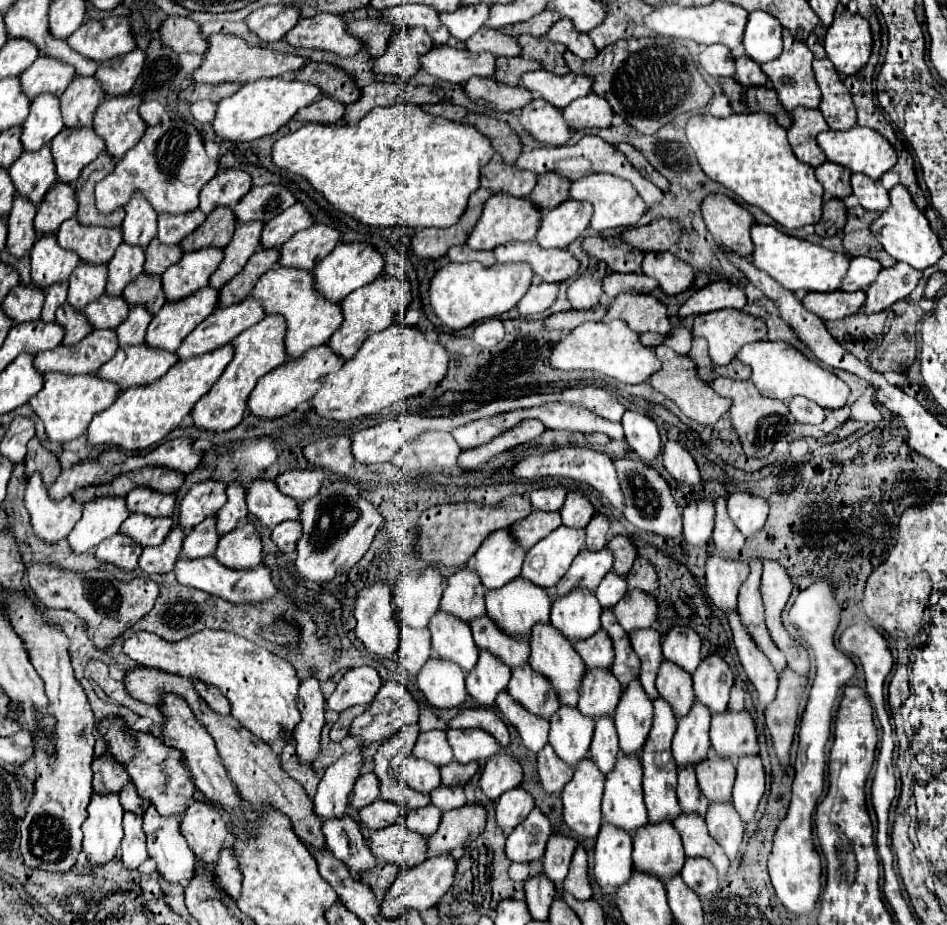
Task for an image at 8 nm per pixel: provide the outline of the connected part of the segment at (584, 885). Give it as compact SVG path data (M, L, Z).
M577 848L569 866L569 874L563 880L563 892L575 896L577 900L589 900L593 890L587 876L587 854L583 848Z

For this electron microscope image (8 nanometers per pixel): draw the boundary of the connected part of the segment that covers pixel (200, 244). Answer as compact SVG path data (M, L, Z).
M217 208L179 246L181 246L183 254L203 250L203 248L221 248L223 250L231 242L235 226L237 224L233 218L233 210L231 208Z

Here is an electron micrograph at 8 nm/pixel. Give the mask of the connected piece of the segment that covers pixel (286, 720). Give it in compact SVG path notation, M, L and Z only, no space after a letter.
M201 630L179 642L165 642L157 634L135 632L123 642L123 652L141 666L217 686L231 702L233 718L265 744L273 746L275 742L287 744L293 740L293 730L301 720L301 712L297 710L299 678L293 666L273 652L223 630Z

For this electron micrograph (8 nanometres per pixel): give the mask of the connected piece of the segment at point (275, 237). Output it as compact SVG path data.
M297 202L289 210L285 210L285 214L279 214L277 218L273 218L269 224L263 226L261 248L279 250L293 234L297 234L299 230L305 230L309 226L313 226L313 218L305 210L305 206L301 202Z

